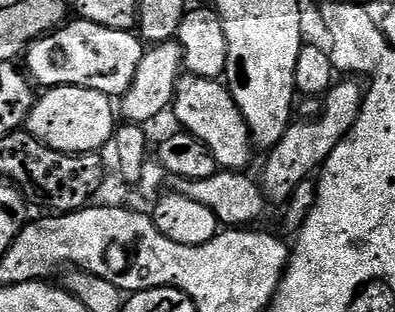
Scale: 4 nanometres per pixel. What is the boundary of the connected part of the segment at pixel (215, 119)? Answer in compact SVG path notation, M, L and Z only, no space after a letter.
M187 74L178 80L178 91L174 95L172 115L178 118L179 128L194 135L216 157L219 168L227 171L242 171L250 163L256 152L255 144L250 138L250 130L230 95L230 88L217 79L201 79Z

